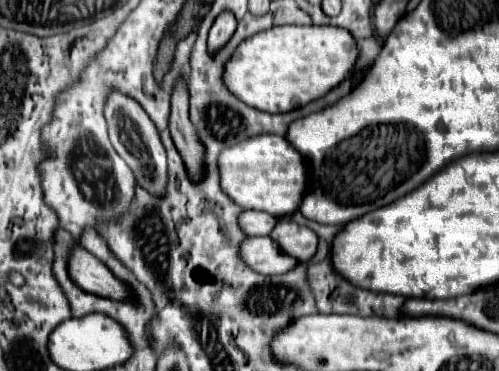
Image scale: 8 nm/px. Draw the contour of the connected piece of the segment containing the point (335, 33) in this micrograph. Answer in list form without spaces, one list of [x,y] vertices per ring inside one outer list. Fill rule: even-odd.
[[[281,25],[249,37],[225,67],[225,85],[247,105],[267,113],[287,113],[339,87],[359,59],[351,31],[343,27]]]

